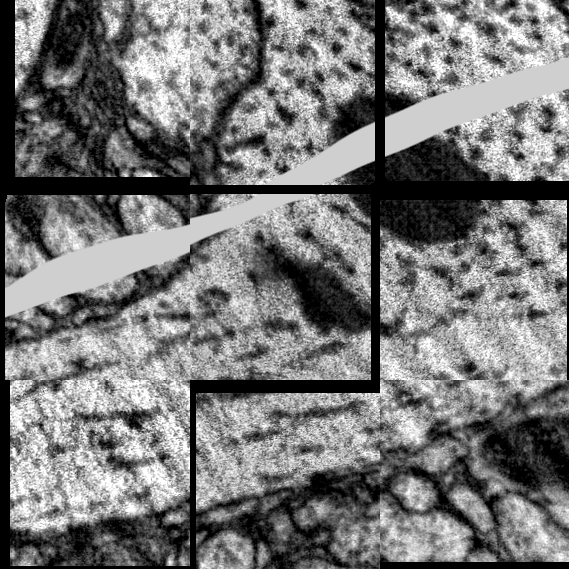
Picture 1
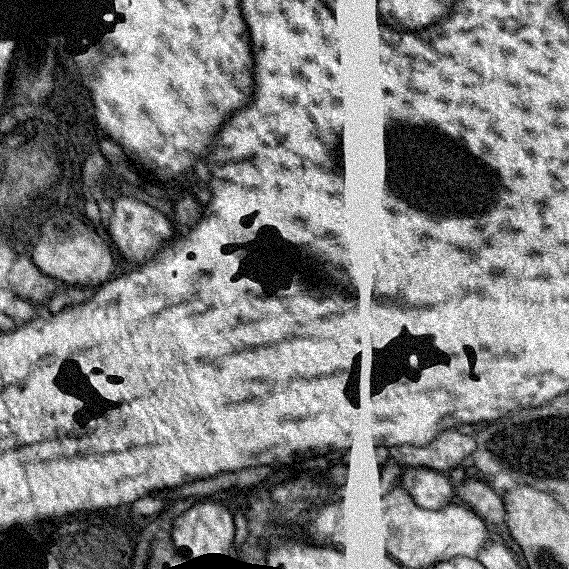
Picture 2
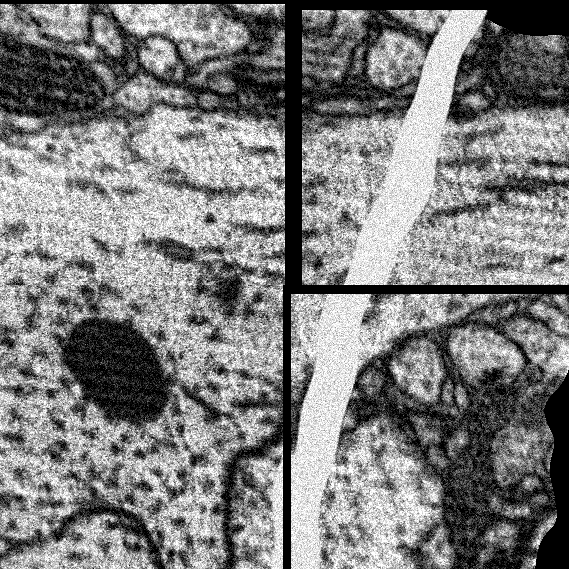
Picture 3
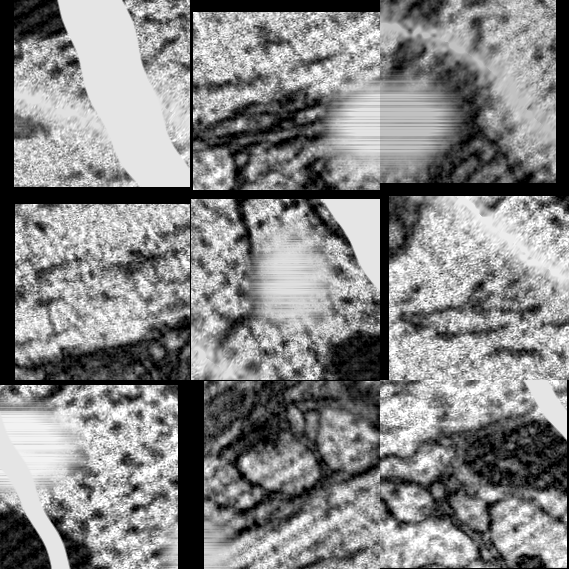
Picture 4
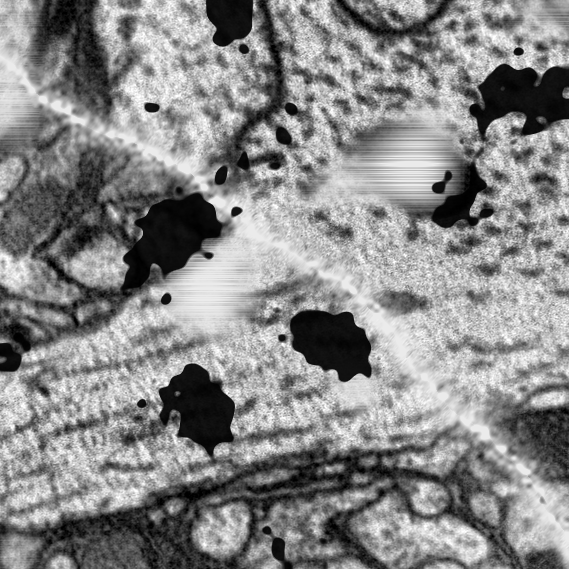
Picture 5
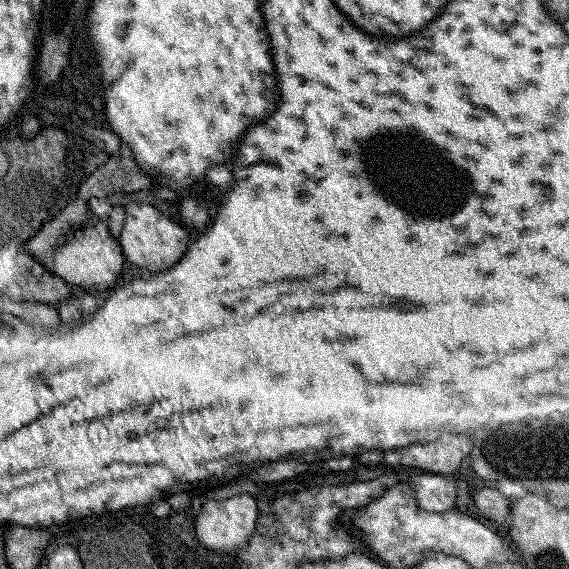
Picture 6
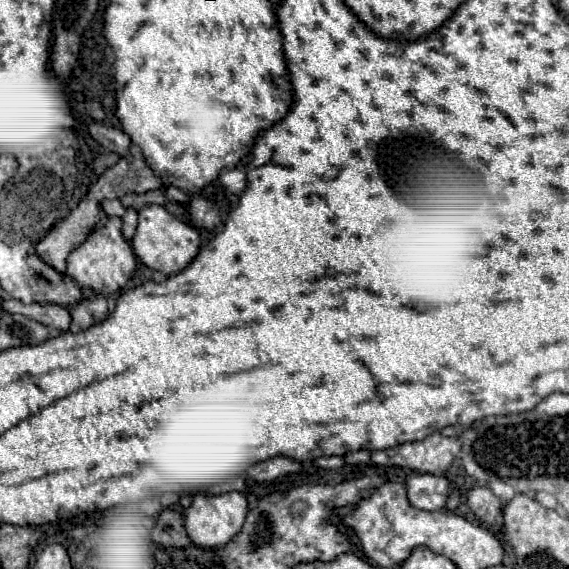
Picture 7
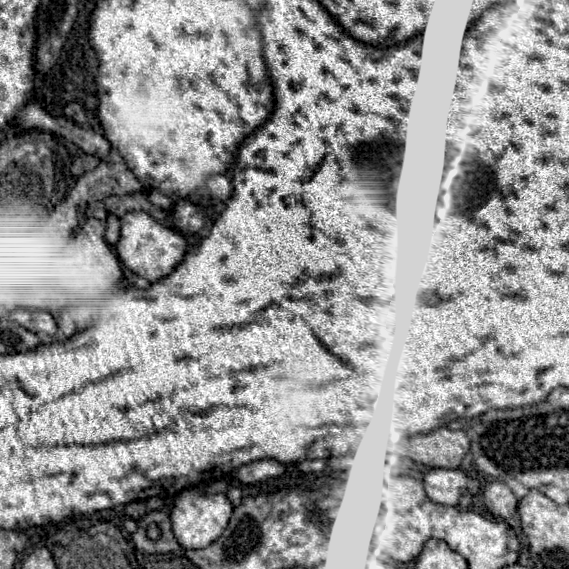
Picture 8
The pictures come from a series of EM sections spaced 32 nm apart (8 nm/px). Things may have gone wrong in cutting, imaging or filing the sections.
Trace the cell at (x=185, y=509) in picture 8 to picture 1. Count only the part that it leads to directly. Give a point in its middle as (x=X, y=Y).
(x=227, y=560)

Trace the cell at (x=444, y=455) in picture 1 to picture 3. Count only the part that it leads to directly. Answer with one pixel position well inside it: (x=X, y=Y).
(x=135, y=96)

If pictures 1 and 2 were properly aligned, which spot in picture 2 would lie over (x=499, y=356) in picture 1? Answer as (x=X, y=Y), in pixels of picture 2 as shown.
(x=516, y=341)

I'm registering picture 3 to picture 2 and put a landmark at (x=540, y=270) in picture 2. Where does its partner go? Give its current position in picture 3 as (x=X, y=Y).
(x=49, y=262)

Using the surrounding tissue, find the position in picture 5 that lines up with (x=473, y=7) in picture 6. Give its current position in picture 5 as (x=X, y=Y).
(x=478, y=3)

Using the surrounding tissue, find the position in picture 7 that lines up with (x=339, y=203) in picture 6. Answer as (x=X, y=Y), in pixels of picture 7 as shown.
(x=350, y=204)

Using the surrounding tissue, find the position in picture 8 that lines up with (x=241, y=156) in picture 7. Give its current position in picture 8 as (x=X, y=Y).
(x=224, y=160)

